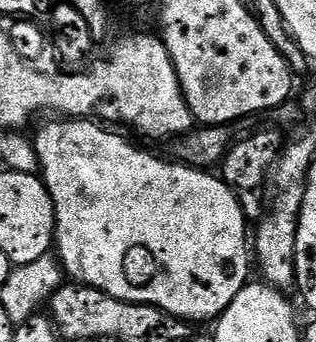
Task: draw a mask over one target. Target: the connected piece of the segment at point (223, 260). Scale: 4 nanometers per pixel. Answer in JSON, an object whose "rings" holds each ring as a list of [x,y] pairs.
{"rings":[[[51,118],[47,125],[33,136],[33,143],[39,159],[39,172],[43,185],[49,190],[55,207],[55,243],[54,251],[57,259],[63,265],[64,273],[72,281],[82,281],[86,287],[96,288],[107,292],[113,298],[123,300],[127,304],[148,304],[157,306],[178,320],[196,322],[195,320],[214,321],[237,298],[237,294],[249,282],[247,276],[253,272],[253,252],[249,247],[249,217],[243,212],[241,202],[235,197],[234,190],[227,185],[227,181],[218,175],[202,168],[190,168],[174,159],[162,160],[135,144],[130,144],[123,136],[114,136],[103,128],[98,128],[87,118]]]}

